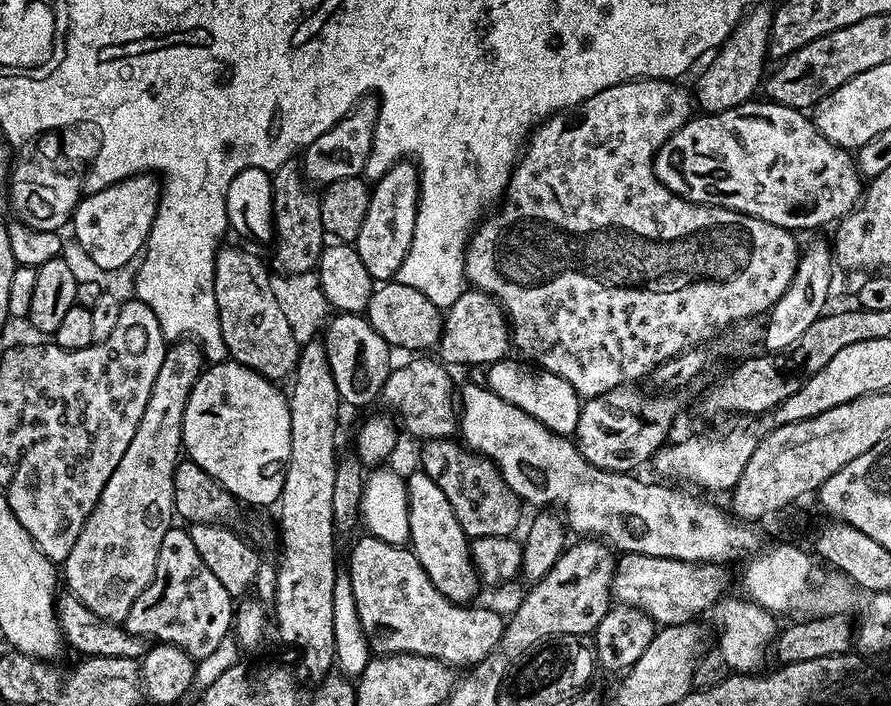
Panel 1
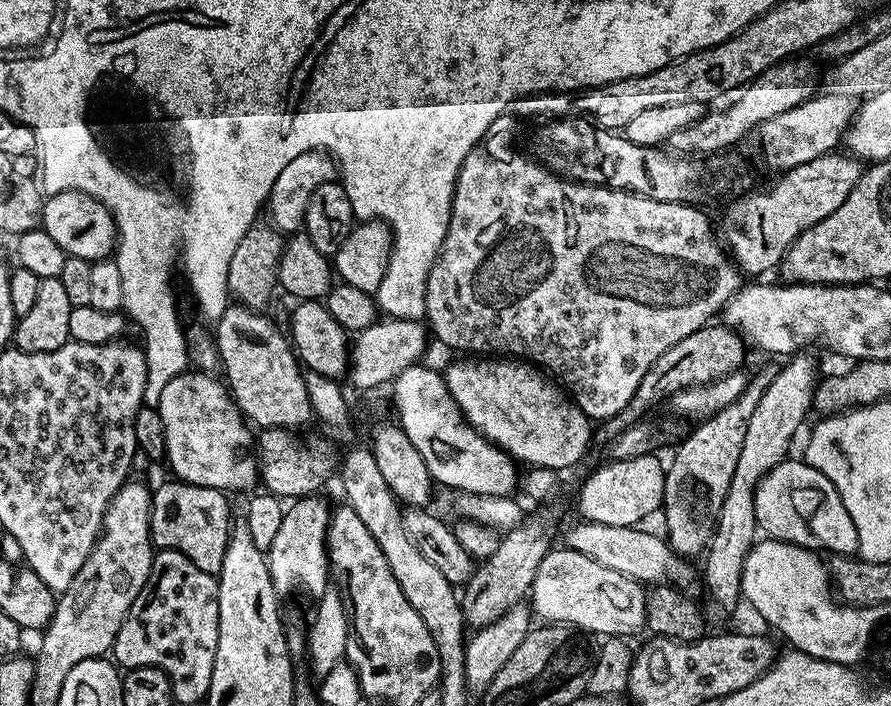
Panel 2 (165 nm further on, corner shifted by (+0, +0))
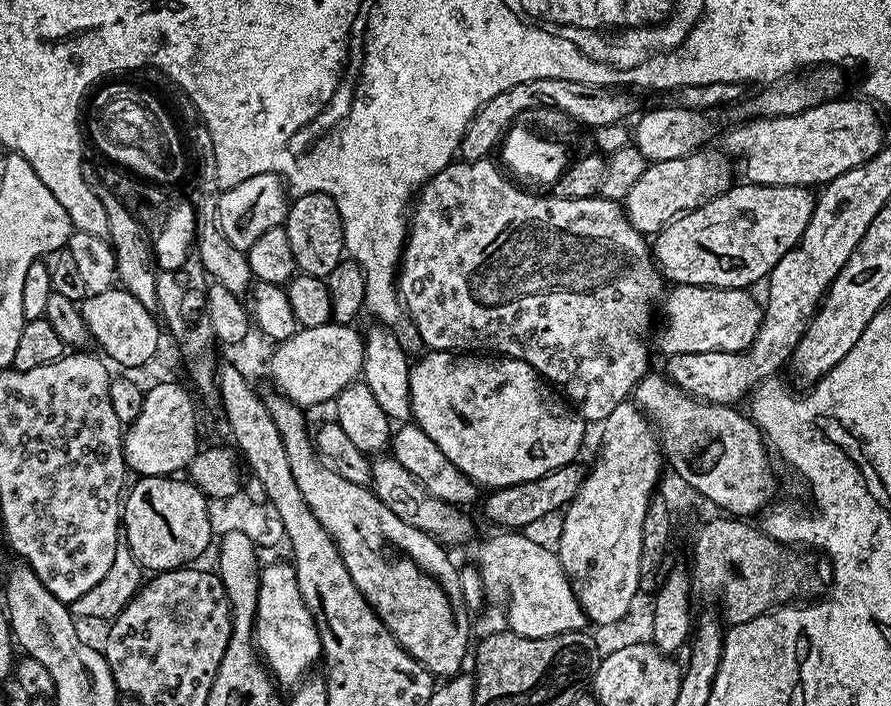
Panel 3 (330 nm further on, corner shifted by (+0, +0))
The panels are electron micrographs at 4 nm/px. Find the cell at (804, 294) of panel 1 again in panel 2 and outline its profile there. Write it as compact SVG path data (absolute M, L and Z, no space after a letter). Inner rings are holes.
M766 365L756 377L753 375L749 379L737 400L713 416L699 421L696 429L679 441L676 449L680 449L672 465L669 463L665 471L662 515L668 527L666 539L680 556L699 557L707 549L712 533L716 531L716 519L720 516L722 502L728 496L730 482L738 466L738 454L742 454L742 442L746 442L746 426L750 426L750 418L754 410L758 410L758 401L762 394L766 394L766 386L774 382L777 371L777 365Z

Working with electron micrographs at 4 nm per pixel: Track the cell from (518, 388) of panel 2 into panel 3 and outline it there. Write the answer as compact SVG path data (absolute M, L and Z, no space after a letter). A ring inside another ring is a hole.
M435 350L425 351L419 359L420 358L421 360L418 361L417 364L415 361L408 369L408 373L410 374L410 394L412 395L411 419L438 444L438 449L442 450L443 454L449 456L449 460L457 466L458 470L460 470L466 478L472 480L476 485L479 485L481 489L495 490L497 488L509 488L515 484L530 482L534 478L542 478L542 474L550 474L550 470L558 470L558 466L571 464L580 456L578 454L580 447L584 444L584 427L586 427L584 417L569 407L569 405L549 387L544 377L536 373L526 362L516 360L513 356L501 356L499 354L457 354L455 351L437 352Z

